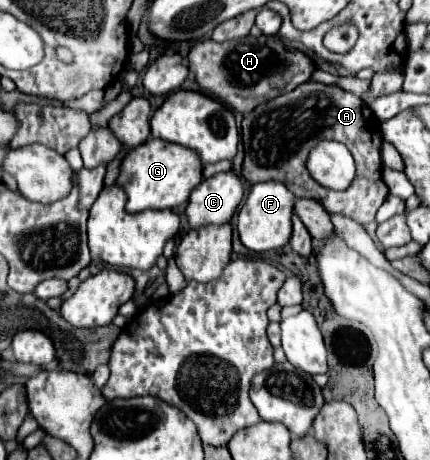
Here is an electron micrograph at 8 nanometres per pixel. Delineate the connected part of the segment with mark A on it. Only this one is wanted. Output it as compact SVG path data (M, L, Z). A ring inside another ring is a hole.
M310 80L298 86L294 92L260 104L242 120L242 144L242 178L248 184L268 180L282 182L296 198L314 198L322 202L330 214L342 214L358 224L372 222L388 196L388 186L382 180L380 120L358 96L342 90L340 86ZM324 138L338 138L338 142L346 144L354 154L356 178L344 192L334 192L316 184L306 170L308 152Z

